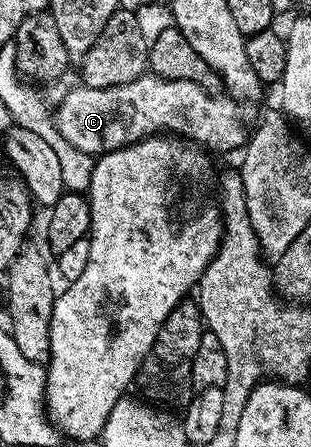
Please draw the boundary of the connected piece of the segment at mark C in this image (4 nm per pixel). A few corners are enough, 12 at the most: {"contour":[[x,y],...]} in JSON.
{"contour":[[147,73],[71,86],[54,121],[93,157],[159,133],[245,148],[239,100]]}

